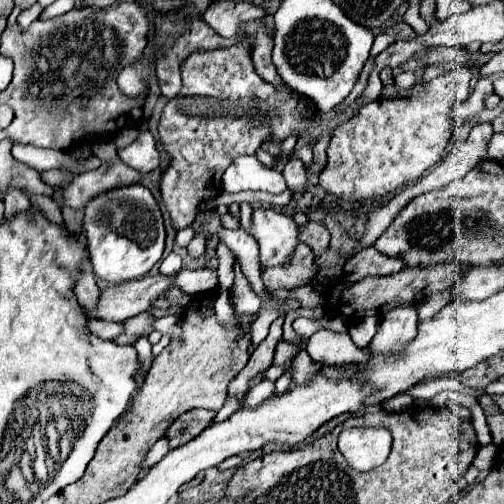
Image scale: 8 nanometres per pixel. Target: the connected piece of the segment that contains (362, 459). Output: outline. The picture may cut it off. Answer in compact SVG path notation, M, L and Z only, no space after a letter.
M384 427L346 429L338 437L338 449L358 471L370 471L382 465L390 453L392 435Z

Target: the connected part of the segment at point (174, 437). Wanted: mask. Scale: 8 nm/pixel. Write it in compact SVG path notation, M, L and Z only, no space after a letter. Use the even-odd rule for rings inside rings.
M190 409L188 413L176 417L176 421L172 421L172 425L166 429L164 435L168 439L170 449L176 449L198 437L212 423L214 417L216 411L208 411L208 409Z

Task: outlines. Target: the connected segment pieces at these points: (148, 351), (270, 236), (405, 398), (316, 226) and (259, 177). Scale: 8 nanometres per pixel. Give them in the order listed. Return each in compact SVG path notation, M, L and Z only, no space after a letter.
M140 337L138 341L136 341L136 351L138 351L138 355L140 355L140 361L142 361L142 365L146 365L146 367L150 367L152 365L152 359L154 359L154 355L152 355L152 343L148 341L148 337Z
M256 207L252 211L250 235L260 245L262 271L274 265L282 265L298 241L298 225L292 217L274 211L272 207Z
M400 393L400 395L384 401L382 407L384 407L386 413L400 413L400 411L404 411L406 407L410 407L412 401L414 401L414 399L412 399L408 393Z
M308 221L300 227L300 241L306 243L314 251L314 259L318 259L328 247L330 233L320 221Z
M254 155L236 157L232 165L224 171L222 189L228 193L238 191L268 191L268 193L282 193L286 191L286 181L280 171L264 167Z

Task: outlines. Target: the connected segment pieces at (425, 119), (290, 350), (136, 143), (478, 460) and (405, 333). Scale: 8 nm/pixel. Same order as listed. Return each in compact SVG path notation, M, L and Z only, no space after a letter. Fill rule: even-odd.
M450 73L434 77L430 83L424 85L424 95L408 97L408 99L376 99L366 103L358 115L342 123L334 129L330 145L328 145L328 162L320 174L320 185L334 197L344 197L344 201L360 201L370 197L382 197L394 193L396 189L408 185L422 177L426 169L436 165L446 149L454 125L450 123L448 115L458 103L456 95L456 81Z
M280 341L278 347L276 347L276 357L274 357L274 365L286 365L286 369L290 367L288 361L299 351L296 345Z
M140 131L138 137L124 149L118 149L118 157L140 173L148 173L160 165L160 155L150 131Z
M490 443L486 447L480 447L480 451L476 453L472 465L482 473L482 471L490 471L494 467L494 461L496 461L496 455L498 455L498 449Z
M402 305L400 309L390 309L378 323L378 331L372 339L372 353L392 353L402 349L414 339L418 325L416 305Z

